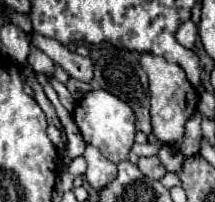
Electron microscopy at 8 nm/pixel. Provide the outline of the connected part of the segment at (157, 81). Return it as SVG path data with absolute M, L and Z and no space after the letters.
M144 54L140 58L140 66L148 74L150 80L150 116L152 116L152 134L160 144L180 144L184 140L186 122L196 112L198 92L186 80L184 70L178 64L170 64L160 56Z

